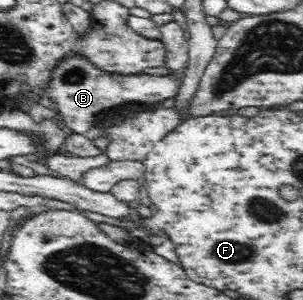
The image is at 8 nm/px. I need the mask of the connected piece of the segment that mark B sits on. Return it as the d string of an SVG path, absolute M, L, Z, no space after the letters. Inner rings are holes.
M69 54L52 70L44 95L54 101L54 109L58 111L65 125L79 135L87 135L91 126L97 122L99 113L109 108L129 103L169 103L177 91L181 89L185 72L171 72L169 75L155 76L137 74L125 75L107 73L97 69L92 62L79 54Z

